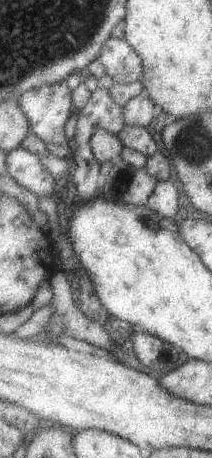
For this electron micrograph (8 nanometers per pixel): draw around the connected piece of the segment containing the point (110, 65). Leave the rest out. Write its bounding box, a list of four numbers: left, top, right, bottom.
[99,37,145,84]

